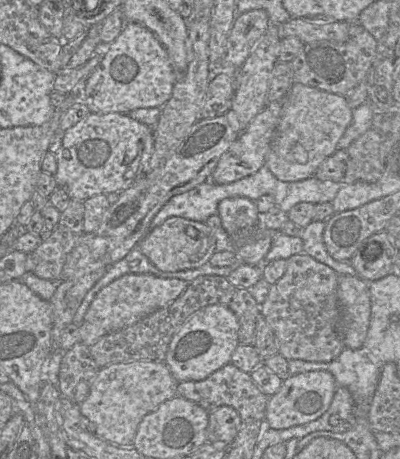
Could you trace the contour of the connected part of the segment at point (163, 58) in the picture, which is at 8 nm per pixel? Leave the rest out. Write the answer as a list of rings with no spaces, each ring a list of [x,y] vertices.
[[[128,22],[86,80],[82,102],[91,113],[97,114],[127,114],[140,108],[161,108],[170,99],[175,83],[171,60],[158,38],[144,25]]]

